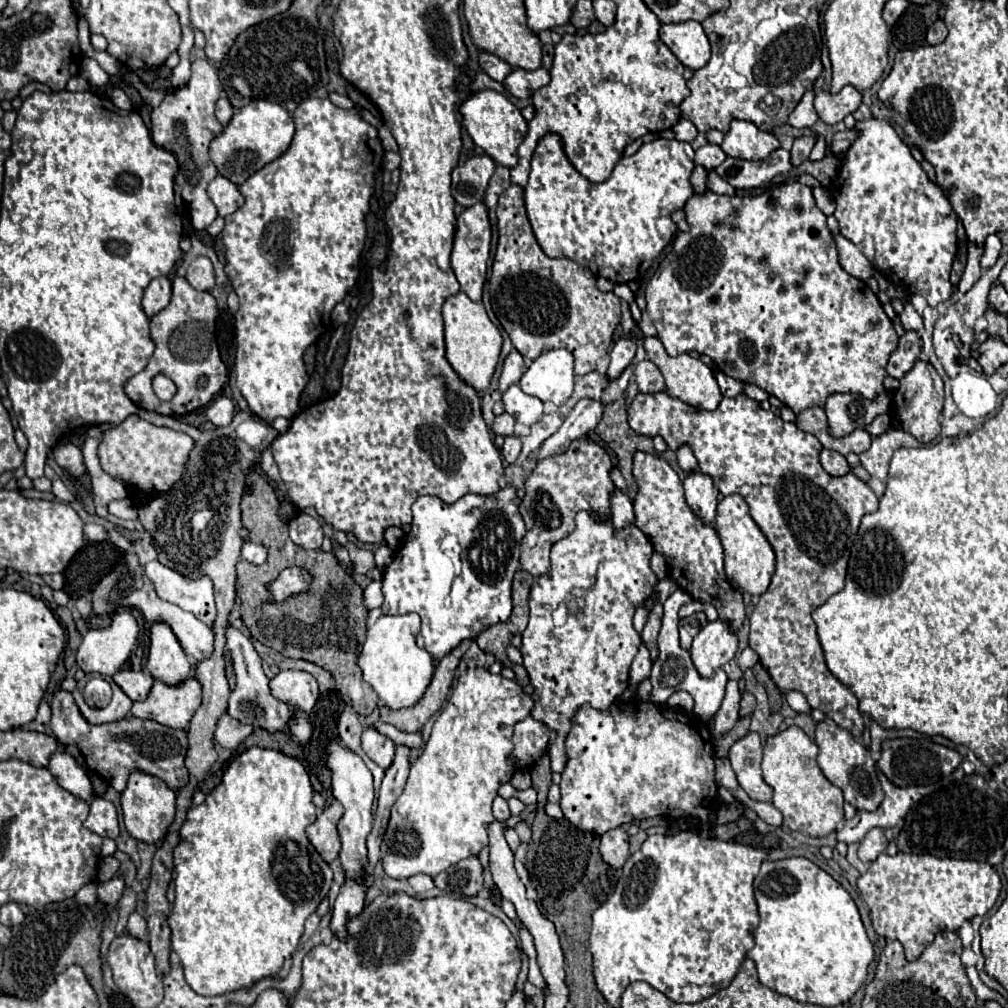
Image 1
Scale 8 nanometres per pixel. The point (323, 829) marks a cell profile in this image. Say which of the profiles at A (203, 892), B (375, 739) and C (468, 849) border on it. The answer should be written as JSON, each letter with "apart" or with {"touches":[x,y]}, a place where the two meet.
{"A":{"touches":[311,843]},"B":"apart","C":"apart"}

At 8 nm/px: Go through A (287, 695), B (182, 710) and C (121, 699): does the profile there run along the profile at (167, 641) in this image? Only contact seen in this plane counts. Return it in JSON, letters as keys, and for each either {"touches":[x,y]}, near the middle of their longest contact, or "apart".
{"A":"apart","B":{"touches":[173,683]},"C":"apart"}

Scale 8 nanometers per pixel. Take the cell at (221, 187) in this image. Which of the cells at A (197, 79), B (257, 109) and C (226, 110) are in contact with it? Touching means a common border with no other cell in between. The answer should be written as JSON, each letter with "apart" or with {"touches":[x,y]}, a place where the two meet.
{"A":{"touches":[209,196]},"B":{"touches":[228,179]},"C":"apart"}

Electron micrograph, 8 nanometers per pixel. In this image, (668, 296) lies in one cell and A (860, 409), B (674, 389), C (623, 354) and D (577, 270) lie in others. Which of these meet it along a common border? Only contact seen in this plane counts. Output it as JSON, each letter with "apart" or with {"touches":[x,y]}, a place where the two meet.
{"A":{"touches":[852,392]},"B":{"touches":[667,351]},"C":"apart","D":"apart"}

